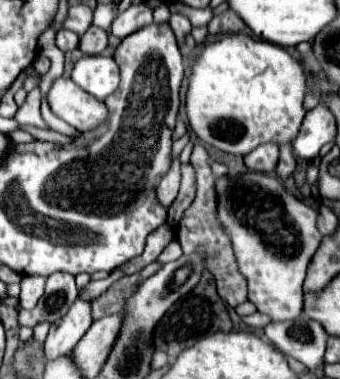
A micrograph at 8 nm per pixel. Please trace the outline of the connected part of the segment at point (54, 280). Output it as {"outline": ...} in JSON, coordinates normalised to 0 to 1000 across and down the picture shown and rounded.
{"outline":[[[150,720],[138,731],[132,773],[115,789],[115,805],[91,821],[56,815],[50,847],[56,858],[79,858],[79,863],[103,863],[121,847],[156,852],[203,821],[226,778],[232,768],[221,757],[221,731],[209,720]]]}

